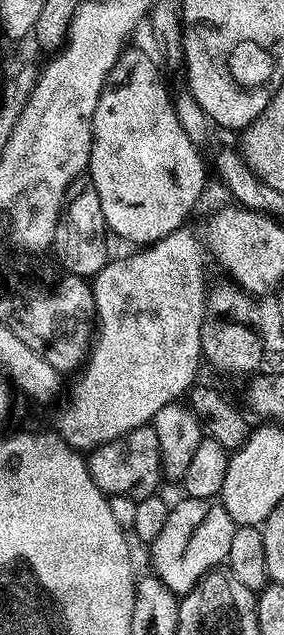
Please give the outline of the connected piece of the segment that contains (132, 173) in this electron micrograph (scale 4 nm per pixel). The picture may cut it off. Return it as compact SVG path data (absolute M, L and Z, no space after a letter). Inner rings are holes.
M132 48L122 52L119 62L115 62L109 82L95 106L93 145L87 175L98 191L106 229L114 237L130 240L133 246L148 246L167 238L167 234L179 230L190 219L189 215L200 202L201 191L205 188L207 164L201 161L198 145L188 137L176 117L170 89L165 89L165 80L156 62L147 53Z

